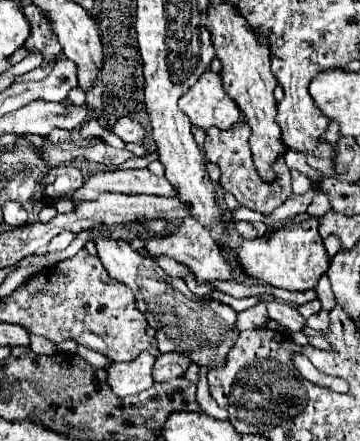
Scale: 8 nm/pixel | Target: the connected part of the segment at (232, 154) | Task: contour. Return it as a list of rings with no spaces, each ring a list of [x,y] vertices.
[[[243,115],[240,117],[240,123],[234,125],[228,131],[220,131],[220,129],[210,129],[206,131],[206,141],[204,141],[204,151],[210,163],[216,163],[222,171],[220,177],[220,185],[224,191],[232,193],[236,197],[236,201],[240,205],[246,205],[254,211],[262,211],[266,215],[270,215],[278,205],[282,205],[282,201],[286,201],[286,197],[292,193],[292,185],[290,185],[290,169],[286,167],[284,159],[278,159],[274,163],[274,171],[278,173],[278,179],[274,183],[264,183],[258,177],[258,171],[254,167],[252,161],[252,153],[250,153],[250,145],[248,145],[248,137],[250,137],[250,127],[246,125]]]

